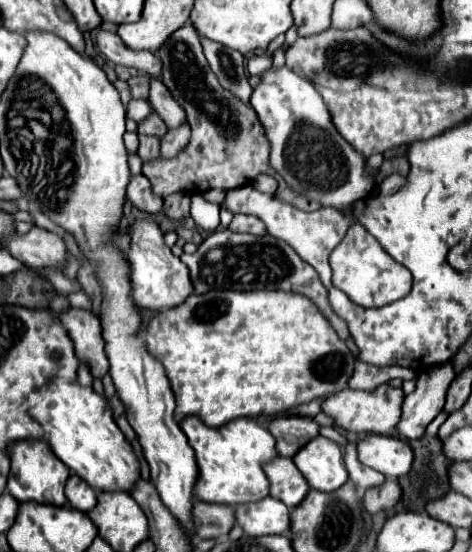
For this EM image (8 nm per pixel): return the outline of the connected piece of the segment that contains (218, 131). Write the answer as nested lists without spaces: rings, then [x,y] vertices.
[[[185,23],[181,29],[177,29],[159,47],[159,57],[163,63],[161,81],[171,91],[173,99],[177,99],[185,109],[187,123],[191,123],[191,141],[175,159],[159,157],[157,161],[143,165],[143,175],[151,181],[153,193],[163,199],[175,191],[185,191],[191,195],[213,187],[229,191],[251,185],[259,173],[277,177],[277,173],[269,167],[269,145],[265,143],[265,135],[257,123],[255,111],[245,103],[237,103],[237,99],[233,99],[233,95],[229,95],[229,91],[217,83],[217,77],[209,69],[203,55],[195,27]]]

